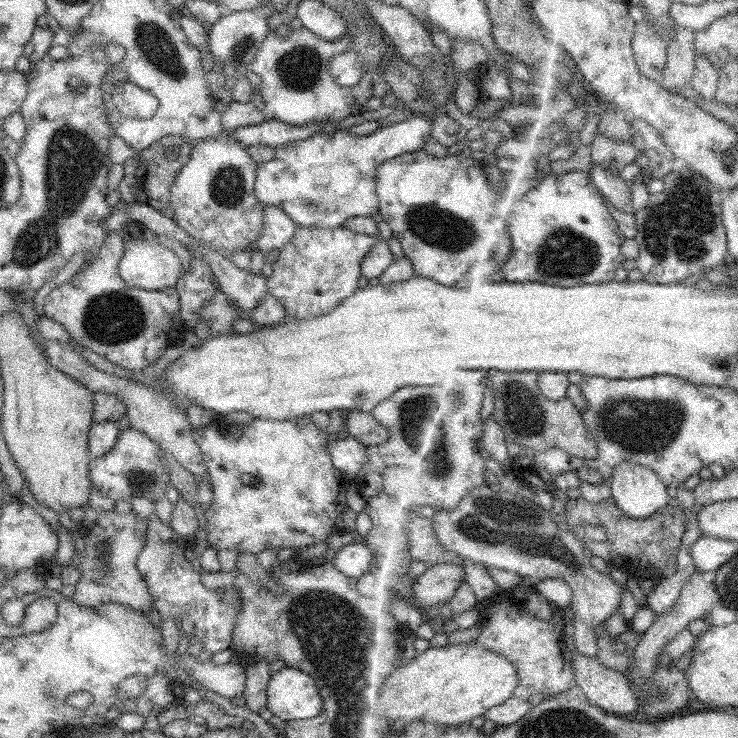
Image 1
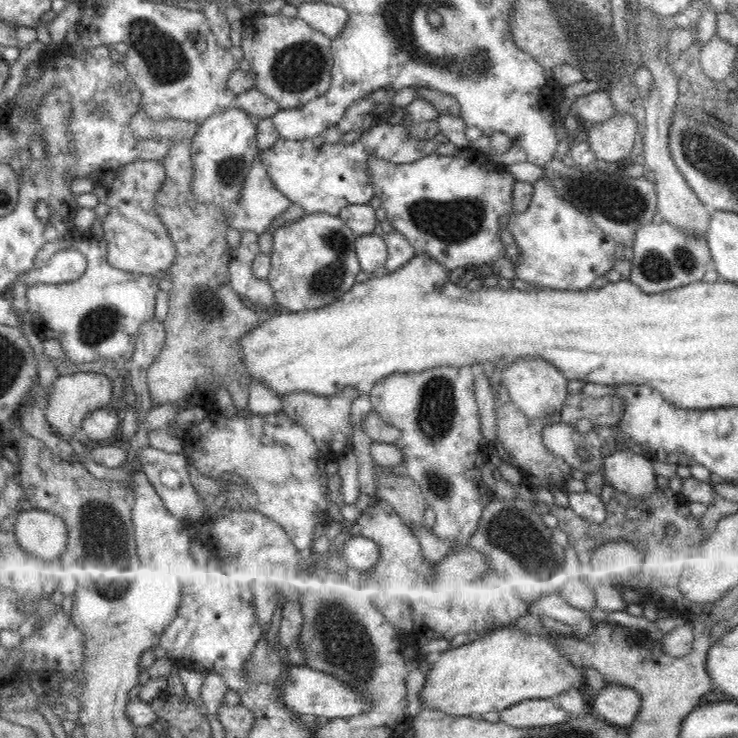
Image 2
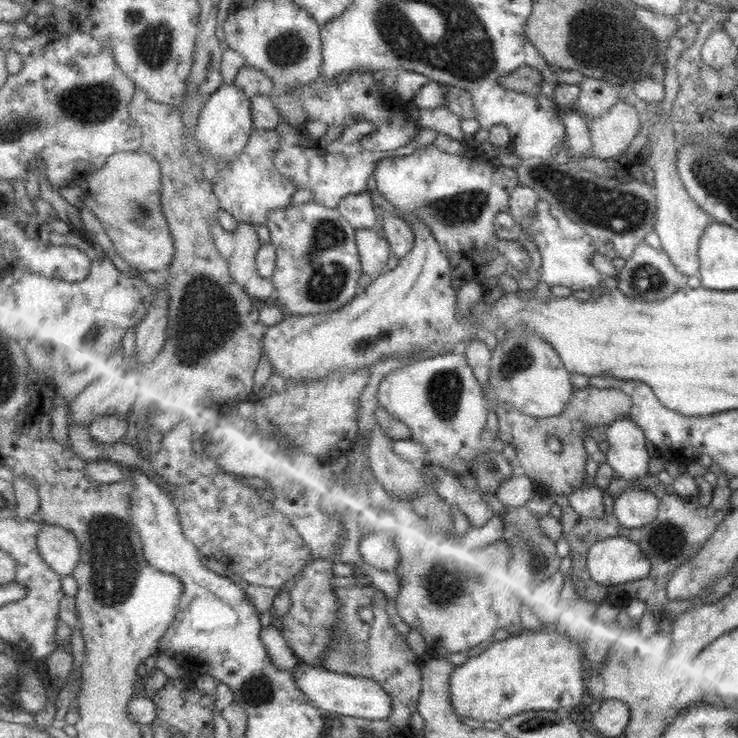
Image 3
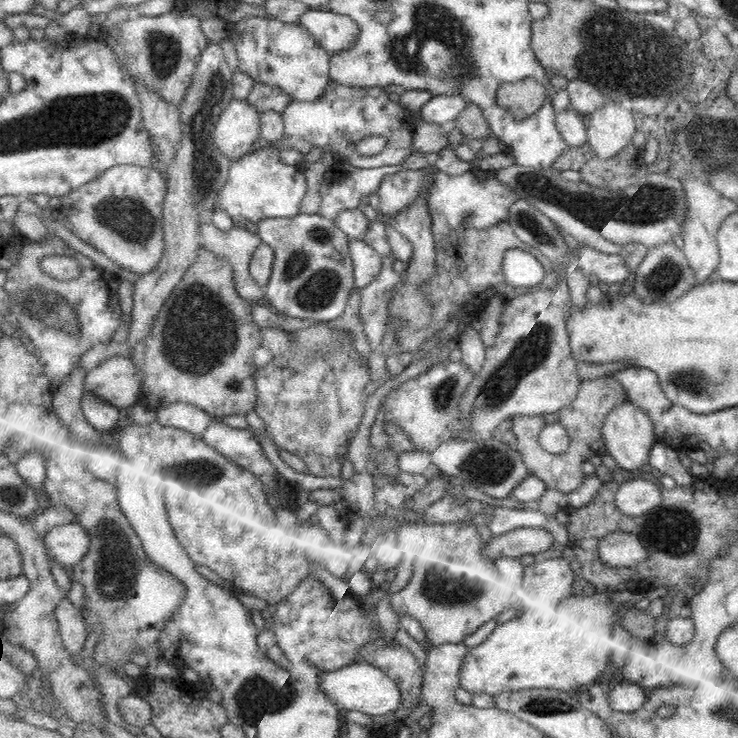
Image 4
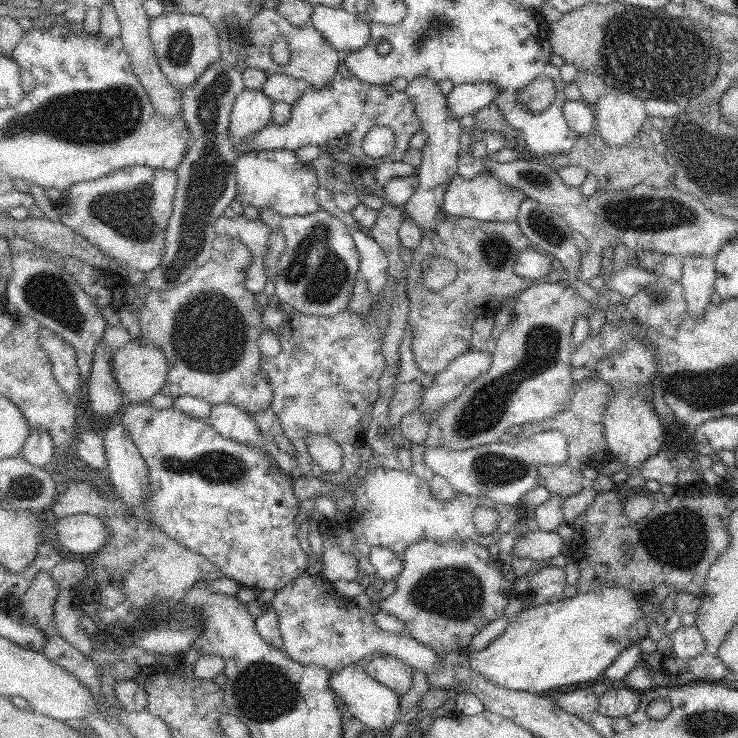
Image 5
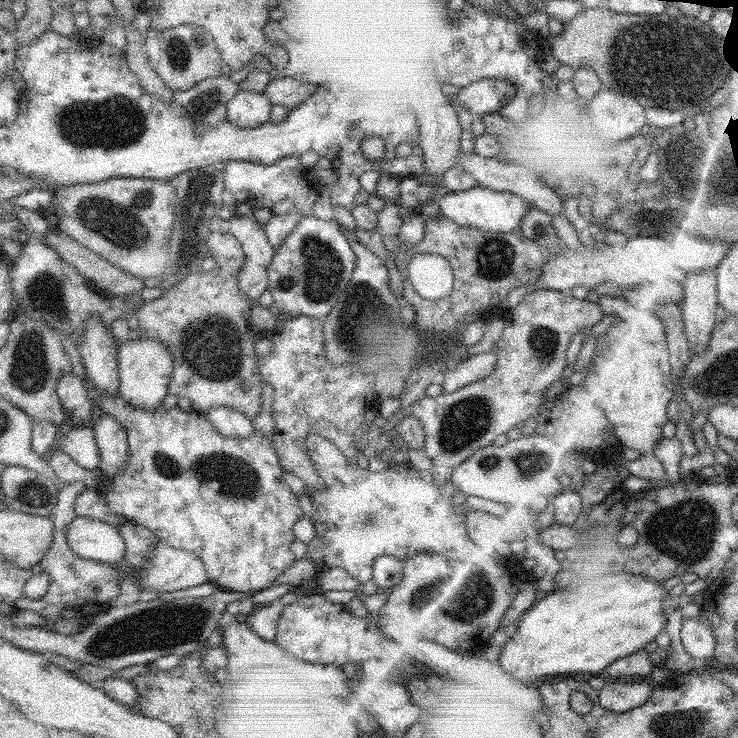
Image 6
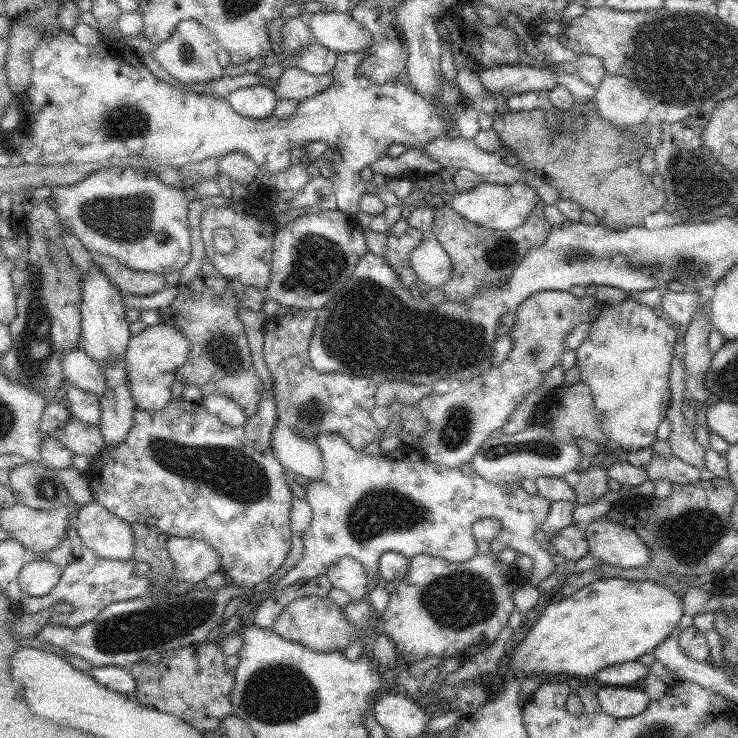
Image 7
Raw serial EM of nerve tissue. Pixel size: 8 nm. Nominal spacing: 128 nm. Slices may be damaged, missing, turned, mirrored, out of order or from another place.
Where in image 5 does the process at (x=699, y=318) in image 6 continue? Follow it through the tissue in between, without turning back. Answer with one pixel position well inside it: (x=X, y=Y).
(x=698, y=279)

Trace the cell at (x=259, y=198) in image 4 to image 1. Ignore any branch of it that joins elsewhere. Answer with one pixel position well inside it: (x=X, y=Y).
(x=280, y=229)

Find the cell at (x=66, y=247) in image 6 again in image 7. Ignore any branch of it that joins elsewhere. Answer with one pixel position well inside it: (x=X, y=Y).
(x=131, y=282)

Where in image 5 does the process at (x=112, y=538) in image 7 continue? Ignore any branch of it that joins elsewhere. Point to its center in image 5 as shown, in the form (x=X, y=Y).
(x=82, y=535)

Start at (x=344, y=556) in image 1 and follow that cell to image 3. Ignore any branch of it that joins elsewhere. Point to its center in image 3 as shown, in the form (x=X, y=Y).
(x=378, y=551)

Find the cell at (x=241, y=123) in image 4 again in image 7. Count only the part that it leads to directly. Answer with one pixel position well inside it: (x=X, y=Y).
(x=257, y=102)

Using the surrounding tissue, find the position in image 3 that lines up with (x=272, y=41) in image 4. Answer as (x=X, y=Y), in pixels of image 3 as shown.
(x=265, y=18)

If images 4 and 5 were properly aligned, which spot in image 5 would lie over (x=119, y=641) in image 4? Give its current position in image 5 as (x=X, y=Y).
(x=120, y=632)

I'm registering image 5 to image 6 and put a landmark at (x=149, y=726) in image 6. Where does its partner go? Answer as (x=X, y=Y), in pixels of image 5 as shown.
(x=152, y=721)

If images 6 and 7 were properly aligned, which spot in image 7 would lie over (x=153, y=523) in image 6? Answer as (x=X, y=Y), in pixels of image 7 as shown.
(x=156, y=518)

